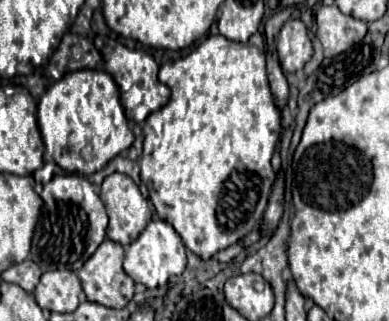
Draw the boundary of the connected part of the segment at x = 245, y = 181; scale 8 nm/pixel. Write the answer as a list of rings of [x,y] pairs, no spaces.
[[[256,32],[256,34],[250,36],[248,42],[242,44],[242,42],[232,42],[232,40],[228,40],[220,34],[216,34],[216,36],[210,34],[186,56],[166,62],[160,68],[158,78],[170,88],[172,96],[170,96],[170,102],[164,108],[152,112],[144,123],[144,154],[138,160],[140,162],[140,180],[146,184],[150,200],[152,200],[158,216],[174,226],[174,230],[180,234],[186,248],[190,248],[200,258],[210,258],[216,252],[240,242],[246,234],[252,232],[252,228],[258,226],[258,222],[262,220],[264,210],[268,206],[270,190],[272,190],[272,184],[274,184],[274,178],[276,178],[276,174],[270,166],[270,158],[274,154],[274,148],[276,148],[276,142],[278,142],[278,136],[280,136],[280,110],[276,108],[270,86],[268,86],[266,58],[264,58],[264,36],[260,32]]]

